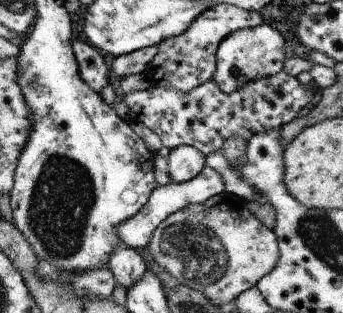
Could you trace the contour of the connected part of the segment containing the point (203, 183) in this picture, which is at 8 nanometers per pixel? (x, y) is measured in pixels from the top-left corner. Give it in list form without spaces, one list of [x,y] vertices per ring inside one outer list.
[[[205,166],[199,175],[196,175],[193,179],[183,183],[169,183],[169,185],[161,186],[152,192],[151,199],[148,203],[140,209],[140,212],[136,216],[129,217],[129,221],[125,221],[124,224],[120,225],[118,232],[120,233],[121,241],[125,246],[133,249],[139,249],[148,247],[152,241],[152,237],[156,233],[157,227],[172,216],[173,213],[185,209],[189,204],[200,204],[205,203],[209,198],[215,197],[221,194],[225,189],[225,184],[221,175]]]

